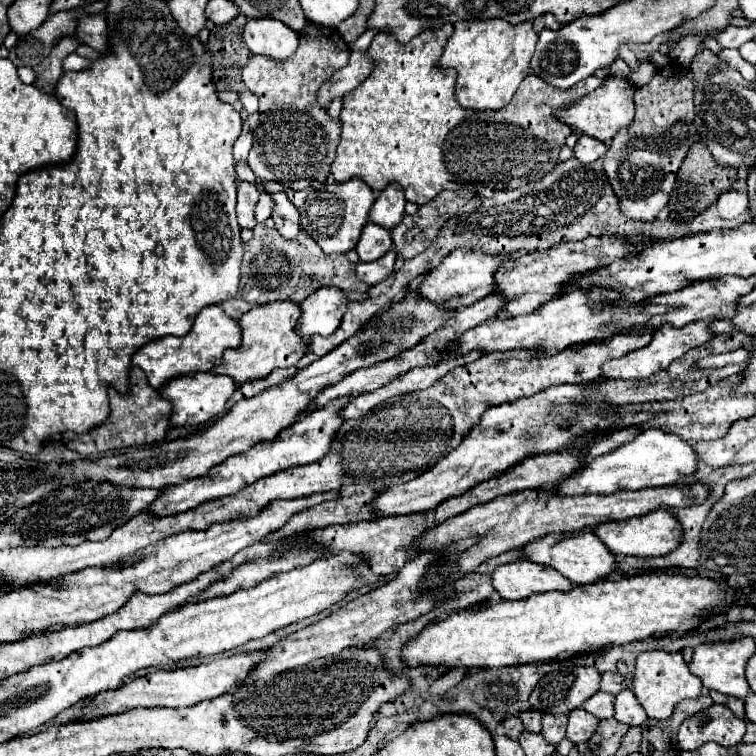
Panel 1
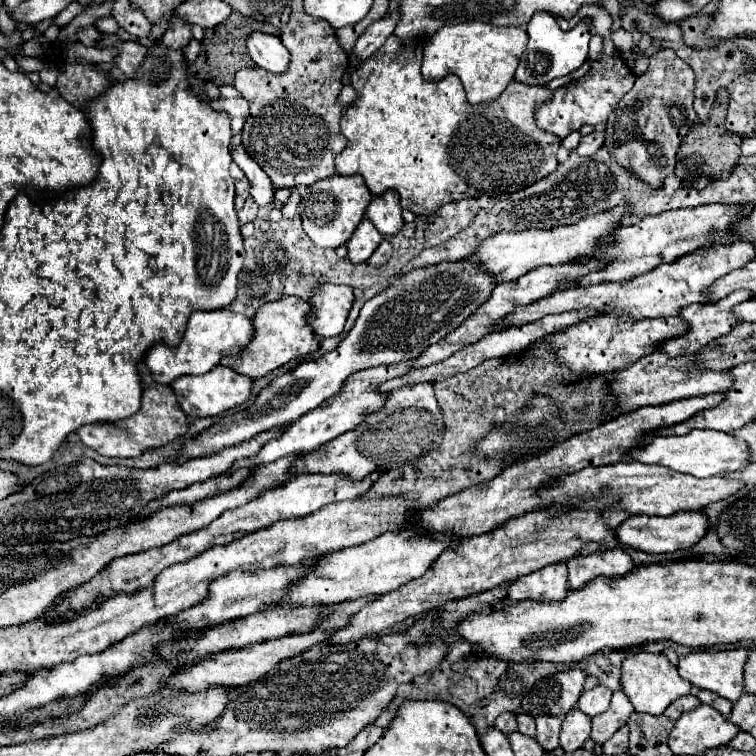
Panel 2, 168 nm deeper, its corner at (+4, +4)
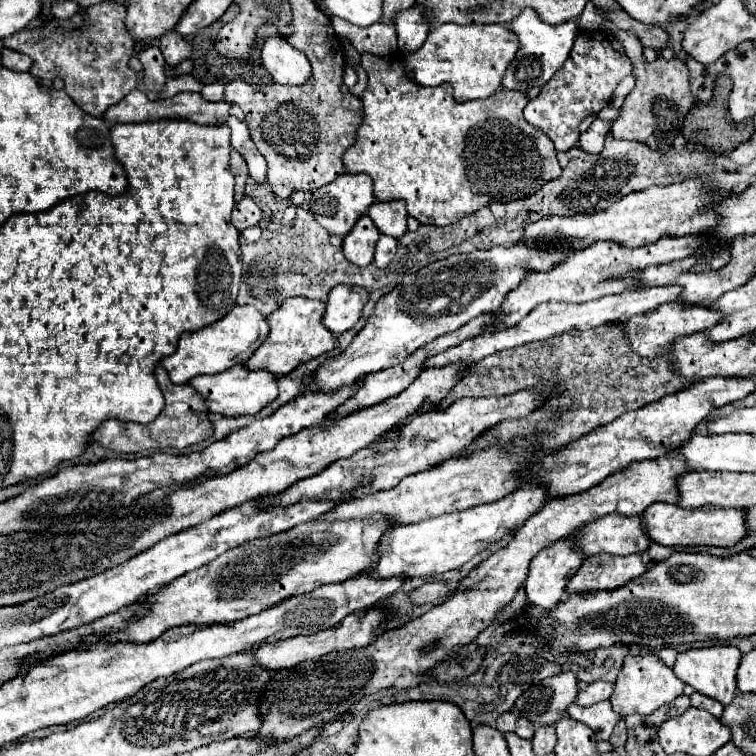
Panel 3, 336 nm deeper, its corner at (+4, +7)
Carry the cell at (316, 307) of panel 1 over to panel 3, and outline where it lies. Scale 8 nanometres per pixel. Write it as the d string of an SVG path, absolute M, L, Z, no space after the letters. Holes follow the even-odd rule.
M335 285L325 301L323 325L333 335L349 331L361 317L361 309L365 303L367 303L367 291L363 287Z

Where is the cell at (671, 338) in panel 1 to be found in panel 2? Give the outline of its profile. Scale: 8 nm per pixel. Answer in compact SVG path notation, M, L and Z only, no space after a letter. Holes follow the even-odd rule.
M737 290L737 292L731 292L727 298L719 300L719 302L711 302L711 304L693 304L689 308L683 308L681 312L681 318L689 320L689 332L685 336L679 336L677 340L667 340L665 344L661 344L661 350L667 354L667 356L685 356L685 354L693 354L693 352L699 352L703 346L707 346L709 342L729 334L741 320L733 314L733 306L739 304L739 302L745 302L745 300L751 300L755 294L749 292L749 290Z

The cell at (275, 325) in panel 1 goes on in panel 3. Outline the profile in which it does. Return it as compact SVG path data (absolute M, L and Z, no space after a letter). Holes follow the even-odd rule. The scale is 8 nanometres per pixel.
M291 297L289 301L285 301L277 311L273 311L267 317L267 323L271 329L269 337L257 347L257 351L249 357L245 367L253 369L253 371L265 369L265 371L273 373L275 377L281 377L281 375L287 375L289 371L293 371L301 361L309 361L313 357L319 357L319 355L331 351L337 345L337 339L321 323L323 311L325 311L323 301L313 301L313 299L305 299L305 297Z

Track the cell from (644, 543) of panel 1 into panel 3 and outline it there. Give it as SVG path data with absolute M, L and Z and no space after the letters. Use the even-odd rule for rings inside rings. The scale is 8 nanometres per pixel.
M653 503L641 513L645 521L645 533L651 541L673 547L673 545L717 545L731 547L747 535L745 529L745 511L741 509L721 509L721 507L699 507L699 509L681 509L669 503Z

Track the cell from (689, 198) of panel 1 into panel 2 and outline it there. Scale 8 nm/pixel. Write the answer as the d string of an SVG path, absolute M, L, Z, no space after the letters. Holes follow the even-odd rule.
M719 90L717 92L717 100L715 100L715 104L713 104L713 108L709 112L709 120L693 124L693 128L689 130L689 134L681 142L681 148L677 152L677 160L679 160L677 174L681 176L681 180L685 184L691 184L693 178L697 178L701 174L709 174L709 176L721 178L723 172L729 172L739 164L743 136L727 132L727 128L723 124L725 116L727 116L727 106L729 106L729 94L725 90Z

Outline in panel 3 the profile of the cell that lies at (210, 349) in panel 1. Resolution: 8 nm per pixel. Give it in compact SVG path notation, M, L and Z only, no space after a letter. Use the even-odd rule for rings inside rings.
M235 305L221 321L215 321L213 325L199 329L197 333L183 333L177 351L173 355L163 357L161 365L167 369L169 379L173 383L189 383L195 375L203 373L213 375L233 365L245 363L259 347L259 343L267 339L267 335L269 335L269 325L253 305L243 305L243 307Z

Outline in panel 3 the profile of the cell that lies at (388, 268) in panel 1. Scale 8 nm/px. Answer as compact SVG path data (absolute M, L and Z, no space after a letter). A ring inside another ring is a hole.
M381 235L379 241L377 241L377 249L375 249L375 265L377 267L387 267L389 261L393 259L397 251L397 239L393 237L387 237L387 235Z

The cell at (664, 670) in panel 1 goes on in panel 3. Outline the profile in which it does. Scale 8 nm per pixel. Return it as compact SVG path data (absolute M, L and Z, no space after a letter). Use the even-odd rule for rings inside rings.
M627 655L623 661L623 667L619 671L619 677L615 681L615 691L611 695L613 701L613 709L617 713L631 715L631 713L639 713L639 715L651 715L655 709L659 709L661 705L671 703L673 699L677 699L679 695L683 695L683 687L685 683L673 673L671 667L667 667L659 655Z

